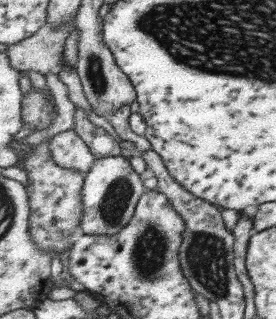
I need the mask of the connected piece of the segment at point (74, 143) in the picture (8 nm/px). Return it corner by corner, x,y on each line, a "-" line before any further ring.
68,129
52,136
49,140
49,155
53,163
61,169
71,169
86,174
94,157
79,135

